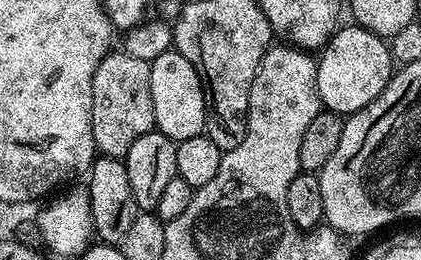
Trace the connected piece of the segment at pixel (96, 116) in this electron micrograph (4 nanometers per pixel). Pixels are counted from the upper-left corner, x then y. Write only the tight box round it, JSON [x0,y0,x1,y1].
[91,48,154,159]

